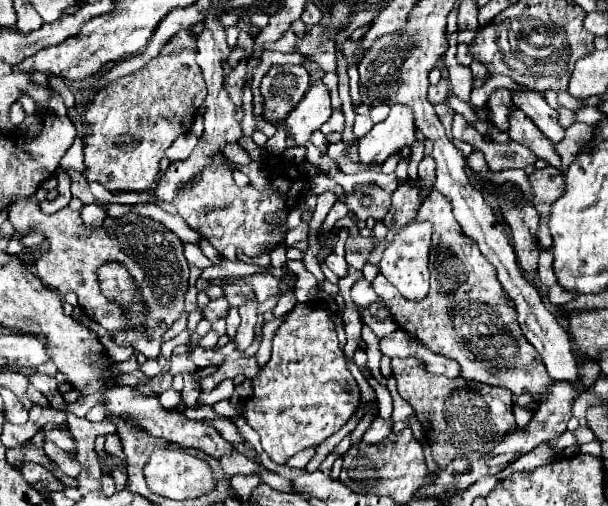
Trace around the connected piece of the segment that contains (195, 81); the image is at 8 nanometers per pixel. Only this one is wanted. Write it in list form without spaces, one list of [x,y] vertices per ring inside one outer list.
[[[190,29],[176,33],[170,43],[172,51],[162,51],[140,71],[112,81],[86,105],[84,177],[88,181],[98,181],[112,193],[154,187],[164,149],[178,135],[190,133],[196,111],[206,99],[206,83],[196,63],[196,41]]]

